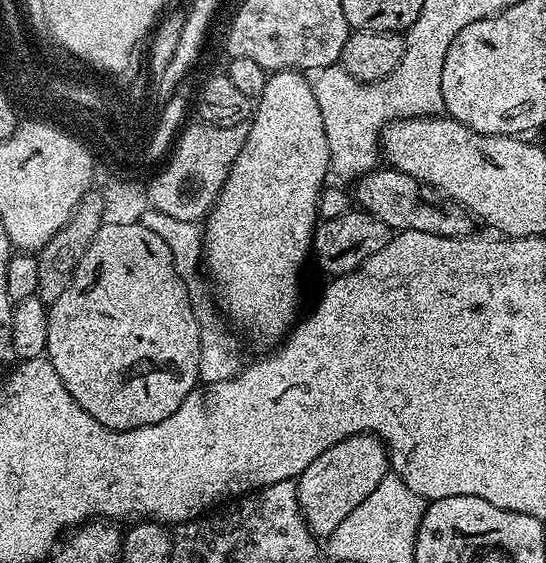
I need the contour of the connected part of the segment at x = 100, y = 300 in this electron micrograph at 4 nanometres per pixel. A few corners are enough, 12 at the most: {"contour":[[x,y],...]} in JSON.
{"contour":[[100,226],[48,348],[102,427],[170,419],[200,319],[170,247]]}

